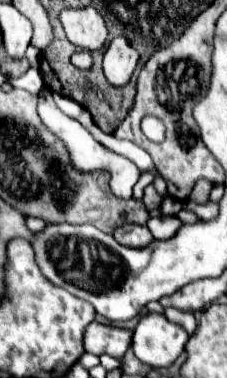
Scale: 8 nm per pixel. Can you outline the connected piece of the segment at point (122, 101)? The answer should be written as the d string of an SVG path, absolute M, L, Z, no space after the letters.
M101 54L95 56L95 64L89 70L79 70L79 104L87 108L95 124L105 132L113 130L123 122L135 98L135 76L127 86L111 86L101 70Z

